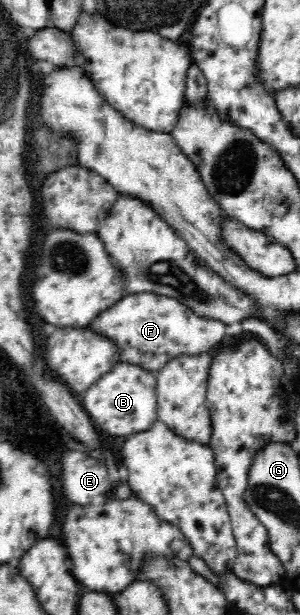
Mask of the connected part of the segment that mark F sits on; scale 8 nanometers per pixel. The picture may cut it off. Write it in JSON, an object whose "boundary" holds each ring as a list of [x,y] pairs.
{"boundary":[[[154,292],[128,294],[96,319],[98,321],[92,321],[87,327],[100,330],[118,342],[122,350],[120,361],[142,366],[154,373],[174,357],[208,353],[218,349],[218,345],[224,345],[226,339],[226,323],[220,318],[198,314],[180,299]]]}

